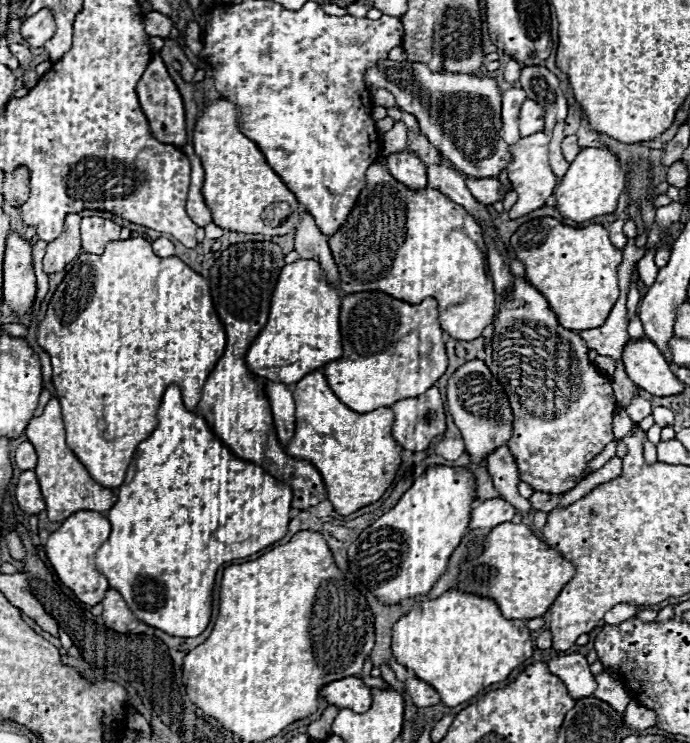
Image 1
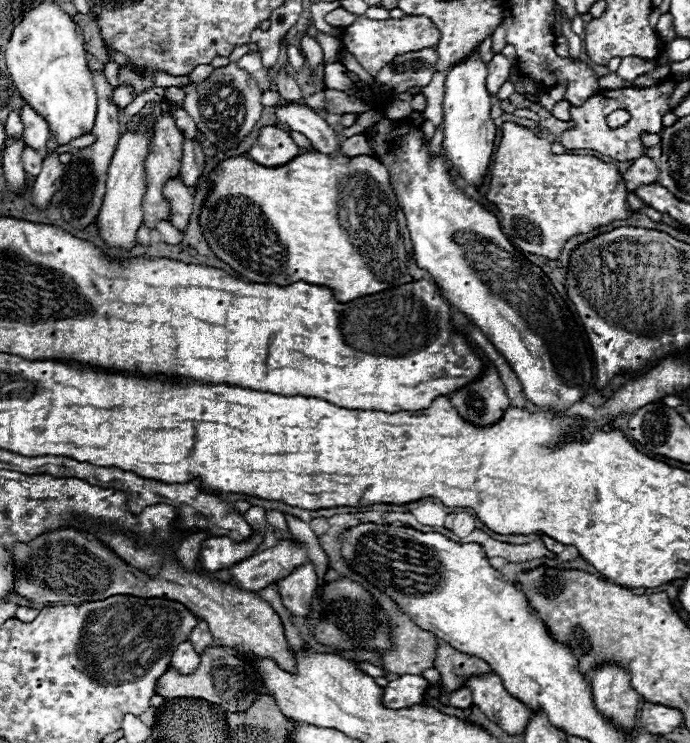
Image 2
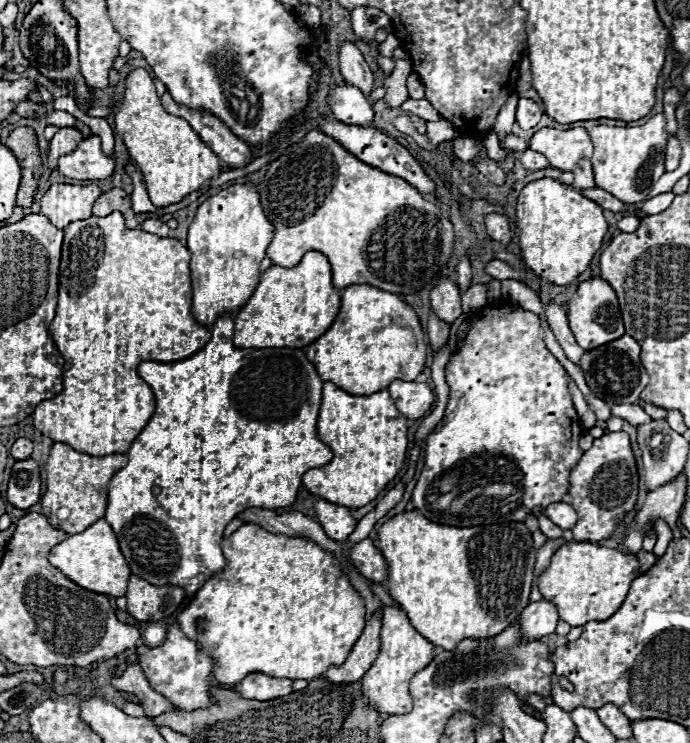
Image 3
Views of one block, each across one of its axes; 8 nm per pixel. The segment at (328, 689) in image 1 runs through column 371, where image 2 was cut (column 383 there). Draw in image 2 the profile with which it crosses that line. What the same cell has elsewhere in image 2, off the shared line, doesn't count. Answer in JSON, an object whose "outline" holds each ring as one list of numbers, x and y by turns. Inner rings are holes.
{"outline":[[400,676,384,688,382,704,386,708,406,708,408,704,422,704,428,682,422,676]]}

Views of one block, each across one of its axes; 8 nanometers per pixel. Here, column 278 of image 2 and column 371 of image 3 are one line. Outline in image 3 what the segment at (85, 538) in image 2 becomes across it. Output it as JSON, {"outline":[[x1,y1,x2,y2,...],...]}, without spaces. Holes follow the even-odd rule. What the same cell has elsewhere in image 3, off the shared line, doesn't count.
{"outline":[[376,614,366,622,366,628,358,642,354,644,352,652,348,654,342,666,330,666,324,672,324,678,334,684,354,684,360,682,362,676,372,668,378,652,380,652,380,622]]}

